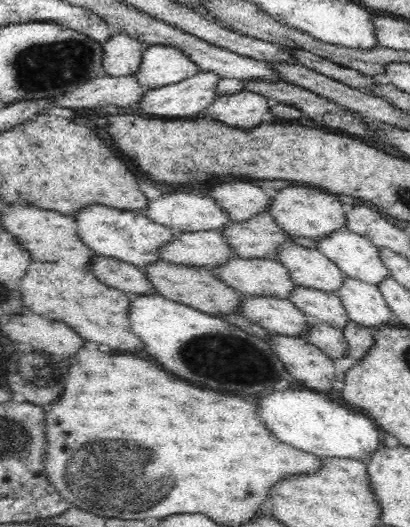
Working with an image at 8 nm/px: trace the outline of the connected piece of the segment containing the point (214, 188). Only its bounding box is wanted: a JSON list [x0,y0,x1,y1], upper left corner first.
[209,181,271,222]

